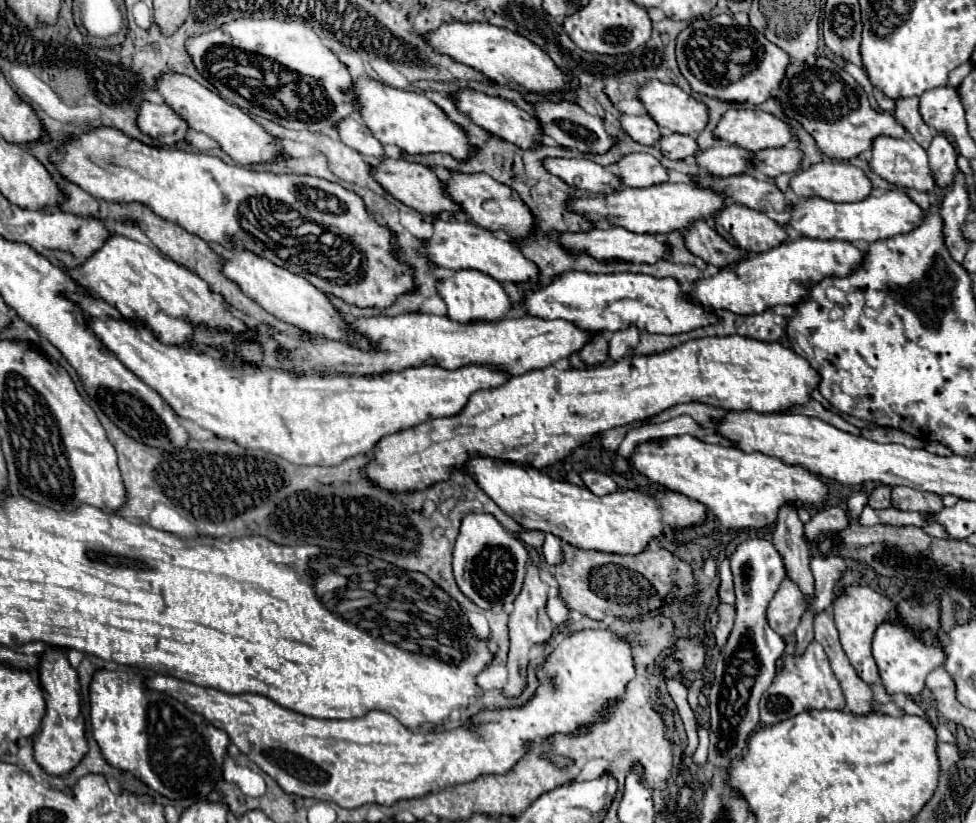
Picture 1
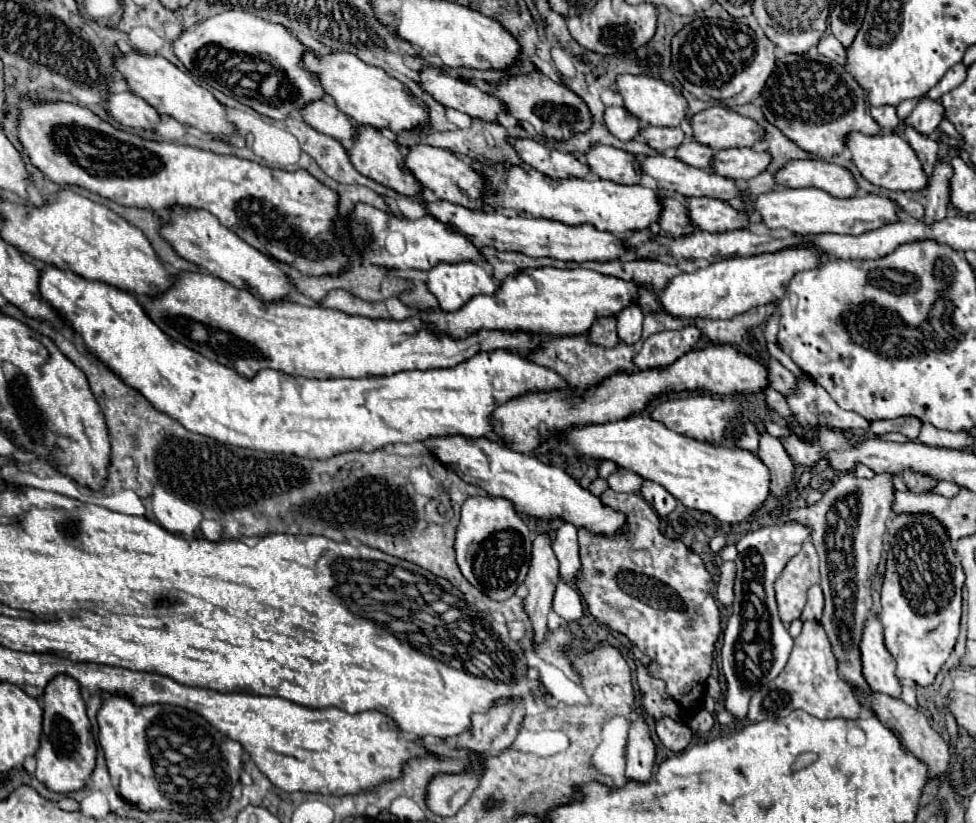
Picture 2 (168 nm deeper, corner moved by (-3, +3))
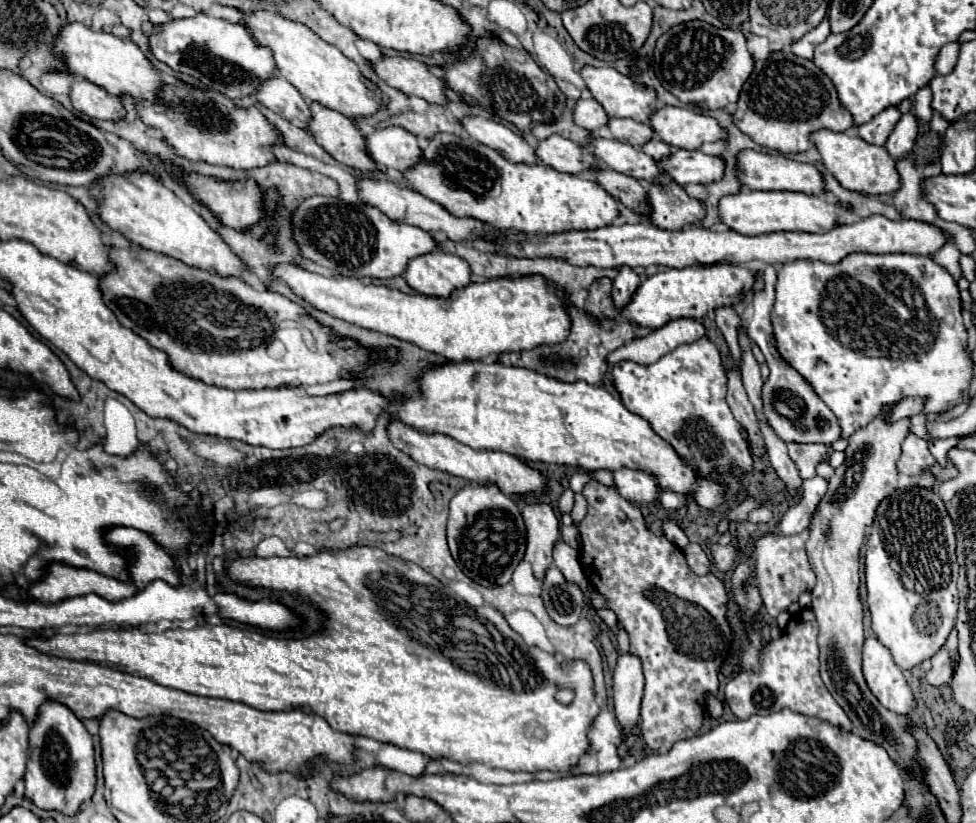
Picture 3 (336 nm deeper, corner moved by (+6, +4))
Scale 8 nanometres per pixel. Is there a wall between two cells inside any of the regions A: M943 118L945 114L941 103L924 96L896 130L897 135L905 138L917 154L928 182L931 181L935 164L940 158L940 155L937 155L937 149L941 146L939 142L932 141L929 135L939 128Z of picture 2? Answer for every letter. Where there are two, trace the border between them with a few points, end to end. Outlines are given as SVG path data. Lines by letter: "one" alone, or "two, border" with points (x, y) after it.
A: two, border (928, 136), (908, 126), (903, 131), (904, 137)

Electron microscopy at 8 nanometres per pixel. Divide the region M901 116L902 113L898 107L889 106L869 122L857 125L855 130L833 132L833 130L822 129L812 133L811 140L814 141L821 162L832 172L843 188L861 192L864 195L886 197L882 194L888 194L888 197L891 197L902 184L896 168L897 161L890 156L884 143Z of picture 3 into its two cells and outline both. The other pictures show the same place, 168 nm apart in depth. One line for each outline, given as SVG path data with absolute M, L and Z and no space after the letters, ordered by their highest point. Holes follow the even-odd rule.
M889 106L876 114L869 122L857 125L855 130L860 138L866 140L866 142L883 146L901 116L902 113L898 110L898 107Z
M822 129L811 134L815 149L821 157L821 162L832 172L836 180L843 188L864 195L886 197L882 194L893 195L893 192L900 189L901 178L896 168L896 160L890 156L885 146L870 144L860 138L856 130L847 132L833 132L833 130Z

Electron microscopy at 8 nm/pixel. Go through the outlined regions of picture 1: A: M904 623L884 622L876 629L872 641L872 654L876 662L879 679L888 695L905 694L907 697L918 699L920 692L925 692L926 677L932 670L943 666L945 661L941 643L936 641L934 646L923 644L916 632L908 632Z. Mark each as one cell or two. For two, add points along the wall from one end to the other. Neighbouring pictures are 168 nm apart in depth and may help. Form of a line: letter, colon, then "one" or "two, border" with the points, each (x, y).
A: one

